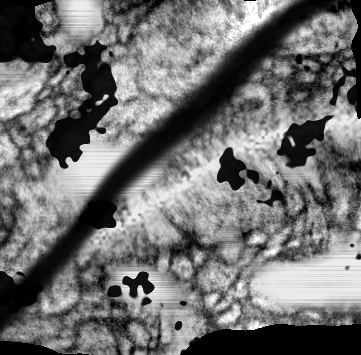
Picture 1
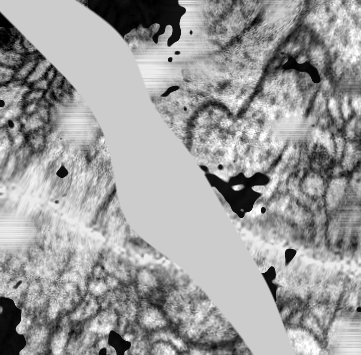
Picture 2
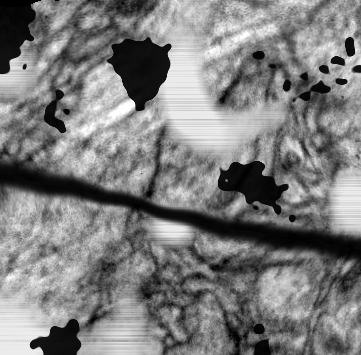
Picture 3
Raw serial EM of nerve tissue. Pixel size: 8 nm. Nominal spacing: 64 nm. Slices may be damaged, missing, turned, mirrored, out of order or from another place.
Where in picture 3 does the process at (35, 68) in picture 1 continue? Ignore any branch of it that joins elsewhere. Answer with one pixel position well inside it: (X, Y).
(0, 114)

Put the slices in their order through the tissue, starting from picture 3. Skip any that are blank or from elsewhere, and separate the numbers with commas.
3, 2, 1

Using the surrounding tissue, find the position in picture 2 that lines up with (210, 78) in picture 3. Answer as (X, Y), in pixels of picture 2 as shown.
(233, 91)

